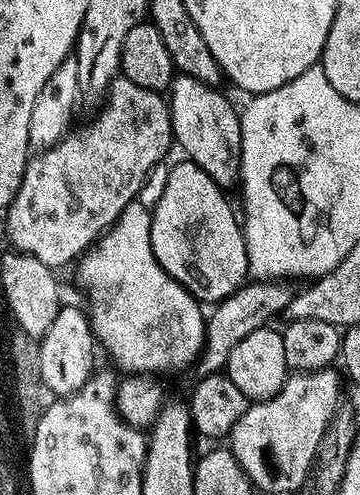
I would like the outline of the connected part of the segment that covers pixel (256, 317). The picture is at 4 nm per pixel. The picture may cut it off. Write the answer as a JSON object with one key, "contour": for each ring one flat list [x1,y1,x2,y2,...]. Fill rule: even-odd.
{"contour":[[284,279,269,281,256,281,245,283,236,289,215,306,213,313,209,312,204,326,204,350,198,358,199,372,204,375,216,375,227,366,230,359,230,351,250,335,250,331,258,331,269,324,268,321,275,313,283,314,294,296,294,289,291,289,289,282]]}

